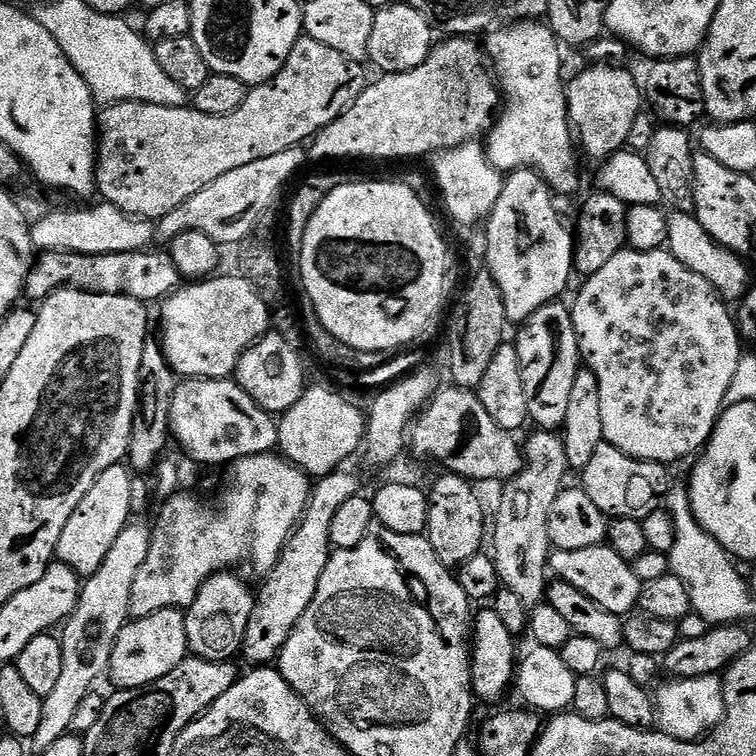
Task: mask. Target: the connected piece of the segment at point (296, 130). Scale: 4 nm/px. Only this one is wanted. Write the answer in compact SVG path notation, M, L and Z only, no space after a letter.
M301 35L299 42L294 46L294 50L290 50L282 70L278 70L278 74L274 74L274 78L270 78L265 84L255 85L249 91L248 97L242 102L242 106L238 106L238 110L234 110L230 114L211 116L210 114L202 114L194 106L175 108L174 106L143 104L137 100L123 100L120 104L109 104L98 116L96 192L105 201L112 203L128 216L158 222L163 216L170 214L170 210L182 206L182 202L186 202L186 198L198 194L198 190L202 190L202 186L210 186L210 182L214 182L214 178L222 178L222 174L230 174L230 170L238 170L238 166L247 166L250 162L258 162L258 158L270 158L274 154L282 154L286 150L299 148L305 142L311 141L317 132L321 132L326 126L330 126L330 122L337 120L352 105L359 92L365 88L364 67L365 65L361 61L346 58L346 54L338 54L338 50L330 50L330 46L322 46L322 42L314 42L314 38Z

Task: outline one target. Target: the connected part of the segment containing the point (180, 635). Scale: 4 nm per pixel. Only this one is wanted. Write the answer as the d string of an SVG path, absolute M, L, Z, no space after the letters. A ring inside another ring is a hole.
M178 608L158 610L149 616L129 619L124 625L114 642L110 677L117 689L141 688L170 674L188 655L184 612Z

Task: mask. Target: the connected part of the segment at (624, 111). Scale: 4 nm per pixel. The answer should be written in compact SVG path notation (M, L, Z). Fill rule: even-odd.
M592 62L566 84L568 118L578 133L578 144L590 159L603 162L628 143L630 126L642 111L642 88L624 68L615 68L612 62Z

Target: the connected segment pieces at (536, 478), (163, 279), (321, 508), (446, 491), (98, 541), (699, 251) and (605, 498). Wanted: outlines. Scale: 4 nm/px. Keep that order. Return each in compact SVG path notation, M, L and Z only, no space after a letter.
M543 430L533 431L533 436L523 441L522 463L520 473L503 485L500 501L496 504L496 521L490 524L490 555L496 564L498 578L501 585L518 598L518 602L525 606L535 606L545 603L546 593L550 587L550 569L548 557L550 545L548 543L548 518L550 506L554 506L554 498L565 487L564 475L570 472L566 458L566 446L563 435Z
M41 251L26 278L23 295L35 302L43 302L52 292L69 287L82 288L86 292L133 296L145 302L163 301L181 287L182 277L178 266L174 266L171 251L152 251L98 254Z
M344 471L331 472L329 476L321 476L313 483L312 496L308 499L304 517L284 544L278 562L271 572L267 573L265 580L268 581L261 586L260 592L258 588L255 593L242 649L242 656L245 656L252 666L268 666L277 659L286 638L290 638L302 614L306 614L310 602L314 602L322 570L326 570L326 562L334 551L330 542L330 525L334 510L338 510L338 506L342 506L347 499L354 498L361 491L359 478L352 472Z
M443 474L433 482L428 493L428 526L426 535L438 562L450 569L457 569L462 562L474 558L486 544L486 520L484 524L484 504L475 492L473 481L465 476Z
M123 463L110 466L100 474L100 477L86 490L86 498L78 502L78 510L70 514L70 522L66 522L66 530L62 530L62 538L58 538L56 560L70 566L77 577L87 578L102 566L110 546L114 546L118 534L130 522L128 516L132 512L132 479L133 473Z
M674 210L672 212L667 215L667 251L674 258L677 258L682 265L696 274L701 274L702 278L711 282L716 292L727 303L736 304L743 300L754 282L749 270L751 267L747 261L736 252L722 247L710 238L709 232L698 222L693 213L686 210Z
M610 443L598 446L594 458L582 469L584 493L609 518L634 518L642 521L661 507L670 487L669 469L655 460L636 460Z

